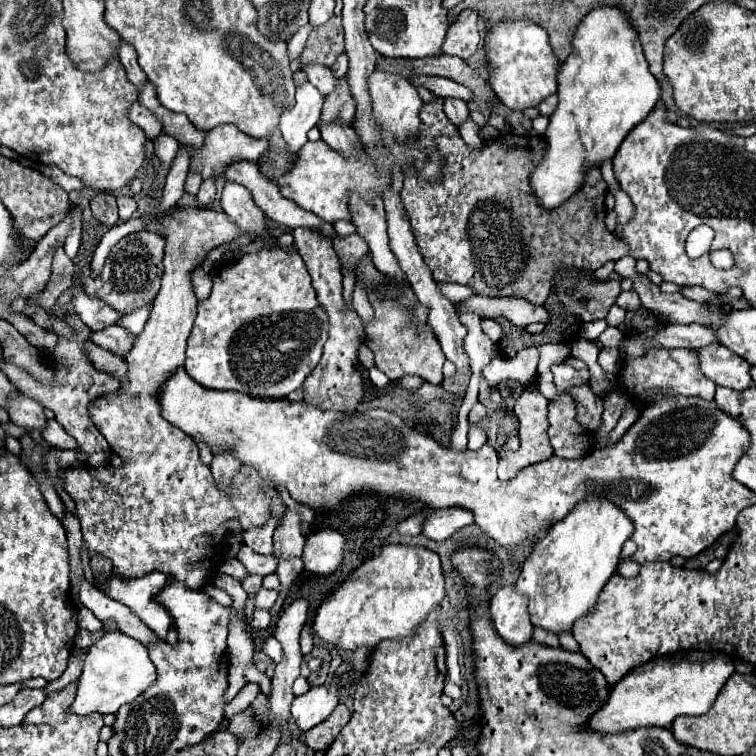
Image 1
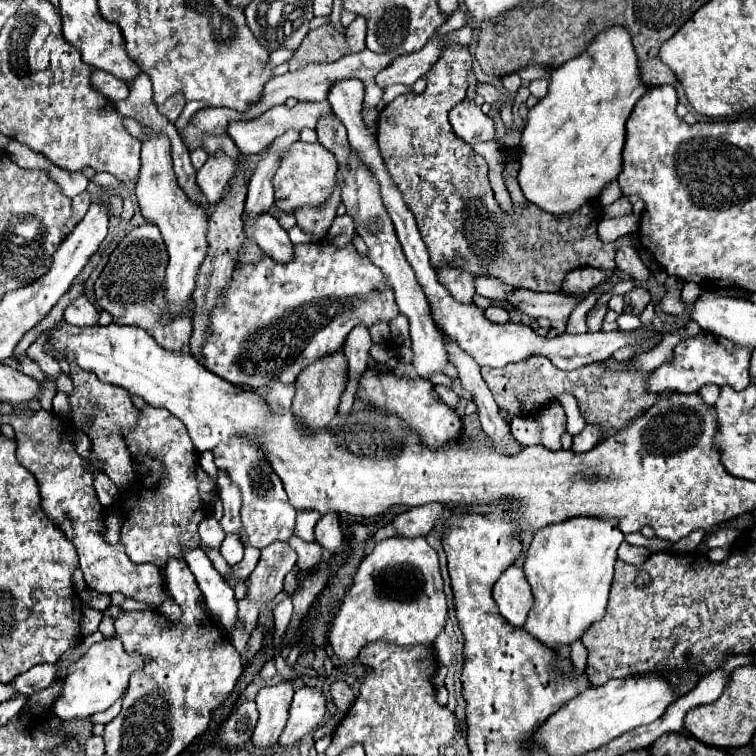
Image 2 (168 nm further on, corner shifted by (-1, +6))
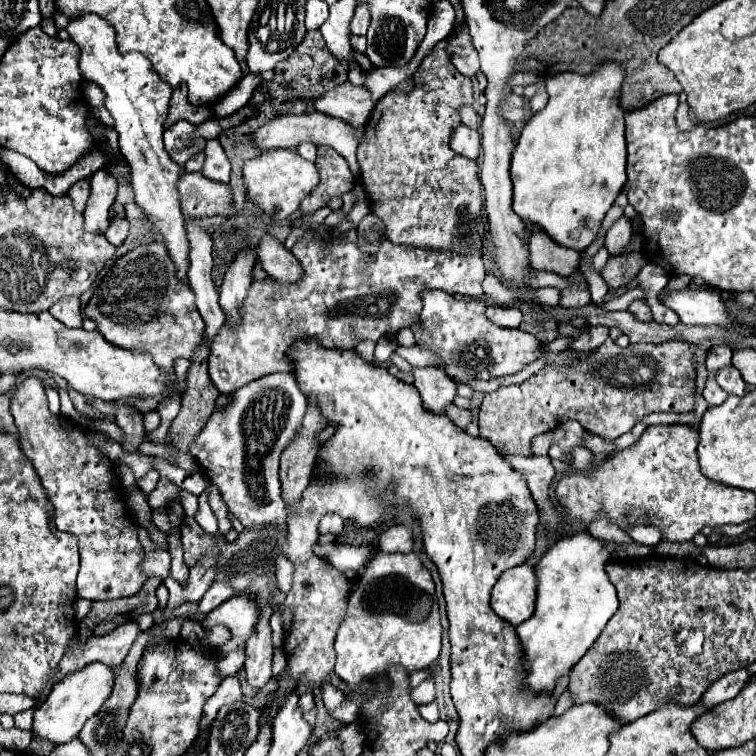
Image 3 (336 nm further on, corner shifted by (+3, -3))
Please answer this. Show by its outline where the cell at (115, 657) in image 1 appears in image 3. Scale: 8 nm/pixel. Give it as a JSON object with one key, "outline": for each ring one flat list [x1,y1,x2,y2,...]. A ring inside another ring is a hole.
{"outline":[[96,662,88,664,84,670,78,670,74,674,68,674,64,682,56,684,52,694,34,710,34,724,32,732,38,740,46,740,52,744,66,744,72,738,78,736,84,722,100,710,100,706,106,702,108,694,112,692,112,668]]}

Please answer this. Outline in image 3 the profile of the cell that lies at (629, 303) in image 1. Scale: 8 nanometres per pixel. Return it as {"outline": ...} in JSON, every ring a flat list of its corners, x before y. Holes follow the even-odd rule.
{"outline":[[634,300,634,302,630,304,628,312,632,312,632,314,634,314,638,320,642,320,642,322,652,322,652,312,650,312,650,308,648,308,648,304,646,304,644,300]]}

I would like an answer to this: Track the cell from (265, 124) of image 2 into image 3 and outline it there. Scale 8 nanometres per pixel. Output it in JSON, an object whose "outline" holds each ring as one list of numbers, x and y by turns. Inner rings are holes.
{"outline":[[304,112,304,114,282,114,272,118,268,124,260,126,254,134,254,144,266,152,266,150,274,150,274,148,296,148,302,142,312,142,316,146,332,146,340,156,344,156,352,168,352,172,358,176,358,162,356,162,356,148,358,148,358,140,356,134,352,130,352,126,340,118,332,118,328,114,320,114,320,112]]}

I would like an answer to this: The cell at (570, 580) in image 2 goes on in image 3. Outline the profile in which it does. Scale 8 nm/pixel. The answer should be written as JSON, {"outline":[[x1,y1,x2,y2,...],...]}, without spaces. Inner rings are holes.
{"outline":[[576,532,570,536,560,538,554,542,548,552,538,560,538,598,536,598,536,610,534,614,524,620,520,626,516,626,516,634,520,638,522,646,522,658,524,658,524,684,534,690,534,694,550,694,556,688,556,682,560,676,568,674,572,666,588,652,588,648,596,642,608,620,618,610,618,598,616,588,606,576,606,562,608,562,608,550,604,550,604,544,594,538,588,532]]}

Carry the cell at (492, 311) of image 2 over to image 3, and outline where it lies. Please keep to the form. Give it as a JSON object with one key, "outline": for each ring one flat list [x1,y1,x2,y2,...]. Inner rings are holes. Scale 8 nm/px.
{"outline":[[488,306,486,316,490,322,502,326,502,328,518,328,522,322,522,312,518,308,504,308,504,306]]}

